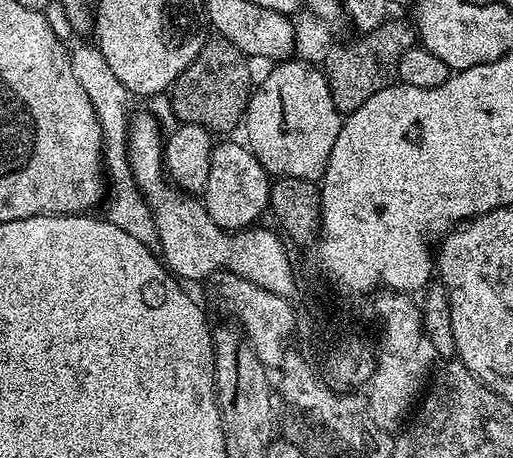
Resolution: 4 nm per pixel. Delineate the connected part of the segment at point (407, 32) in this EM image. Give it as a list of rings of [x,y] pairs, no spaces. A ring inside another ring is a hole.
[[[387,19],[380,23],[380,27],[355,38],[355,41],[350,41],[347,45],[334,43],[324,62],[328,87],[332,91],[332,103],[336,103],[338,112],[343,115],[354,113],[364,107],[364,103],[368,103],[376,91],[384,91],[389,85],[395,84],[400,57],[416,45],[418,31],[409,20]]]

